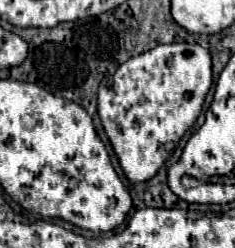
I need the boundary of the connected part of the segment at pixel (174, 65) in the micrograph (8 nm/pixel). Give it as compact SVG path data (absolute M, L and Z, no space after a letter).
M173 42L173 44L159 44L153 50L129 58L125 64L117 68L117 72L109 80L103 80L99 84L97 112L105 128L105 134L119 158L119 164L131 182L147 182L157 174L157 170L169 158L165 144L181 140L183 134L195 124L203 100L211 88L211 82L213 78L211 78L209 52L199 44Z

